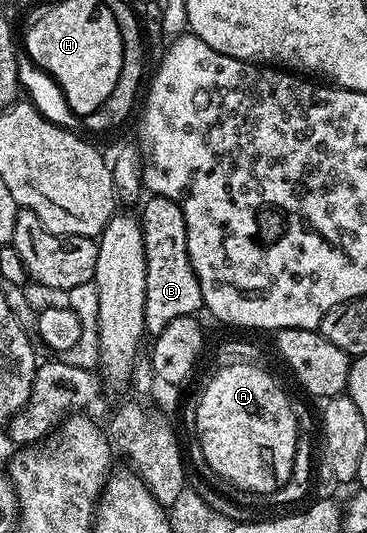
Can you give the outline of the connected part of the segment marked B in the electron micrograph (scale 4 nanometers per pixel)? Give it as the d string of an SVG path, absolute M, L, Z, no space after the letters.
M150 195L141 207L140 222L146 250L144 321L146 335L153 337L168 329L176 317L197 316L203 310L202 294L200 281L188 257L188 229L184 225L184 213L180 213L180 205L163 195Z

